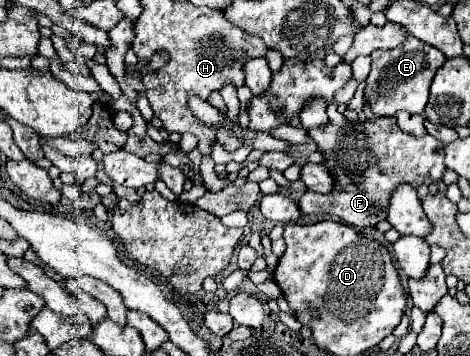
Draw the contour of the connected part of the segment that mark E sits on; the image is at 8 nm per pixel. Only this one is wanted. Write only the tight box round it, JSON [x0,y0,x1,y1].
[364,35,446,117]

